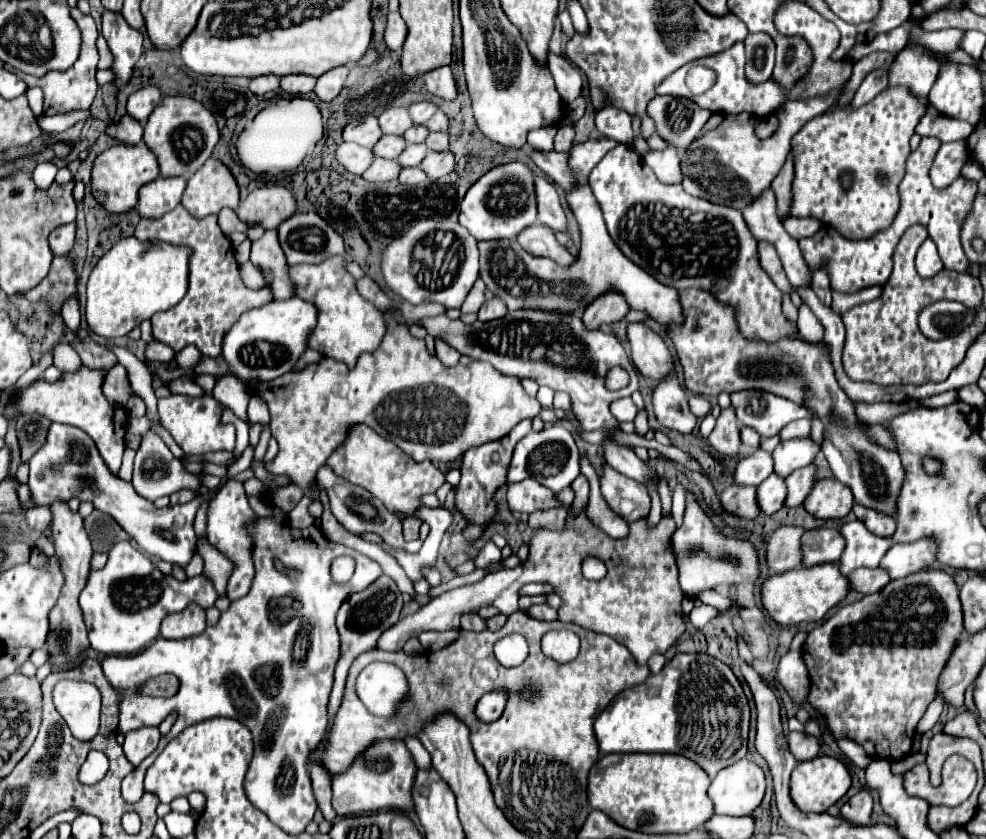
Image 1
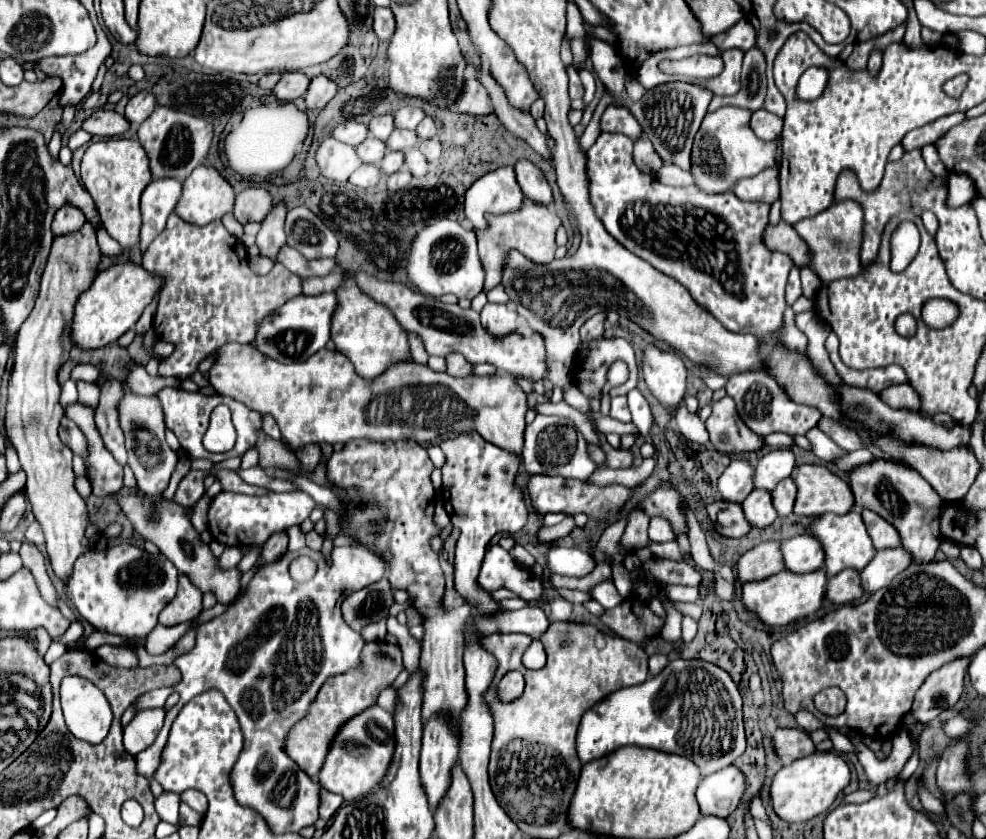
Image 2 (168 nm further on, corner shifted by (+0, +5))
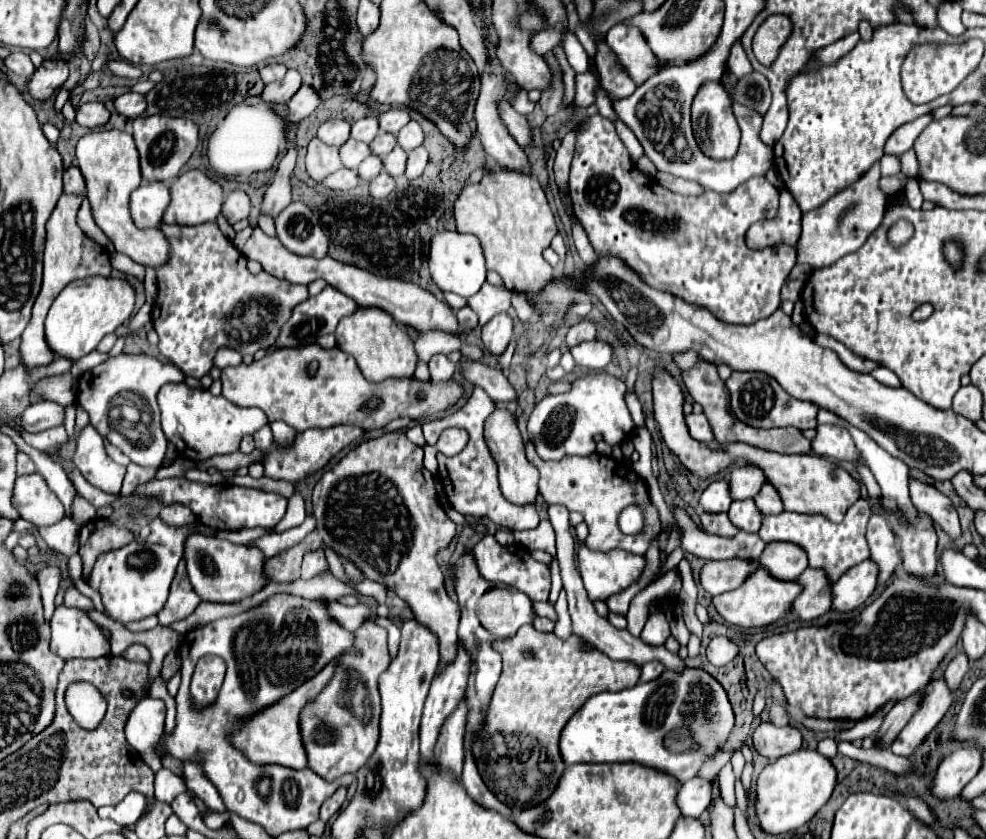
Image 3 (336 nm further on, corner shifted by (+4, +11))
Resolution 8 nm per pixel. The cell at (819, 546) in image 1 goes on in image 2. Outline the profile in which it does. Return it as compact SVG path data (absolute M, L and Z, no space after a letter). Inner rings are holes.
M807 535L783 541L781 555L785 569L791 573L811 573L823 565L823 549L819 549L819 541Z

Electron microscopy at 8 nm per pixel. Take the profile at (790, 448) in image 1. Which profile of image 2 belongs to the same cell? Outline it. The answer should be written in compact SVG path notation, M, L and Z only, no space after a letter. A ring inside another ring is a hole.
M787 447L771 449L755 463L755 475L753 475L755 489L773 491L781 479L791 475L793 467L795 467L795 455L791 453L791 449Z

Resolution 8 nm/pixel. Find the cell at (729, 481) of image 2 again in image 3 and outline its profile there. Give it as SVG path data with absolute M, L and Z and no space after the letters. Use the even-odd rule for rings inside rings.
M717 479L703 491L699 505L703 507L703 511L721 513L729 509L731 501L733 499L731 499L731 489L727 487L727 479Z

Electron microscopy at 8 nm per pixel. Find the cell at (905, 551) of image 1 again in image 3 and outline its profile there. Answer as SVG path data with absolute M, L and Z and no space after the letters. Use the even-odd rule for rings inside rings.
M869 559L845 571L833 585L833 609L851 611L867 601L879 581L879 569Z

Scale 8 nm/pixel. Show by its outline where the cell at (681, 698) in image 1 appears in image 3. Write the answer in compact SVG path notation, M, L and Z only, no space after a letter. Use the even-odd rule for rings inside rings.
M687 667L687 671L683 671L683 675L679 675L679 671L663 671L657 679L653 679L649 683L637 683L635 687L619 691L619 693L609 693L607 691L607 693L599 693L599 695L589 697L585 701L585 705L569 719L567 727L561 733L559 747L561 747L563 761L567 765L573 765L573 763L637 761L637 763L667 771L667 773L675 775L683 783L687 779L693 779L699 773L699 769L705 763L705 759L715 755L723 747L723 743L727 741L729 733L733 731L733 725L735 725L735 715L733 715L733 709L731 709L731 703L729 703L729 697L725 693L723 685L713 675L709 675L707 671ZM697 713L703 713L703 717L707 717L707 715L719 717L719 725L713 725L713 729L711 729L711 725L705 725L711 735L703 735L703 743L699 743L699 749L683 751L683 755L675 755L673 751L667 751L667 747L663 747L663 735L667 735L669 731L677 729L677 725L683 727L689 719L693 721Z

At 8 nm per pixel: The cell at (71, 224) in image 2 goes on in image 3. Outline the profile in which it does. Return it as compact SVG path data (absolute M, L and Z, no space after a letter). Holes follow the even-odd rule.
M69 167L63 175L63 193L67 195L83 195L85 193L85 181L77 167Z

